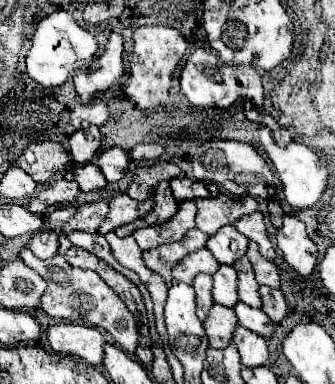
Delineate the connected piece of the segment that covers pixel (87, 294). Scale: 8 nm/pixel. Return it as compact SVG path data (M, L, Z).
M23 248L19 258L37 274L41 274L47 282L45 294L41 296L41 304L39 304L45 314L49 314L51 318L63 318L77 324L89 324L89 326L101 328L117 340L119 348L123 348L127 354L133 356L137 348L137 338L139 338L135 318L133 314L129 314L125 302L121 302L121 298L113 290L109 290L109 286L99 278L97 272L75 268L59 254L55 258L41 260L29 248Z

